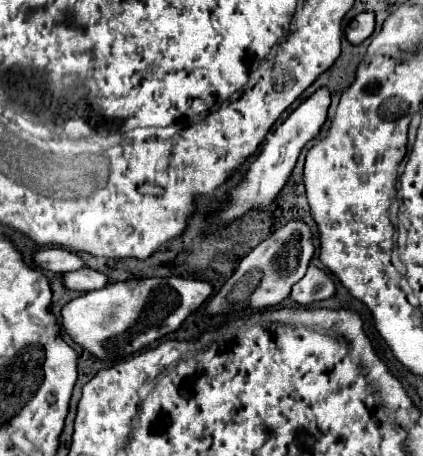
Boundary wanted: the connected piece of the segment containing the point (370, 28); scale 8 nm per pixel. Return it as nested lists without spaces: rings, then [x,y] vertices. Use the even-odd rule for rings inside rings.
[[[374,12],[358,14],[346,28],[346,38],[350,44],[364,42],[374,32]]]

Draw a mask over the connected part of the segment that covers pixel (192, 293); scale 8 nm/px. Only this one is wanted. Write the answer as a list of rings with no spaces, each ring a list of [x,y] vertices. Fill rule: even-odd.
[[[176,276],[114,282],[106,288],[90,290],[70,300],[62,308],[62,326],[68,336],[92,356],[100,360],[126,358],[132,352],[140,352],[148,344],[178,330],[178,326],[194,310],[198,310],[210,294],[212,286],[208,282]]]

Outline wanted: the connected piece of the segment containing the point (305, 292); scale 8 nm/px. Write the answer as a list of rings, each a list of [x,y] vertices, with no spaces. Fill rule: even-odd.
[[[310,266],[306,276],[294,284],[292,288],[292,300],[300,306],[308,306],[312,302],[320,302],[320,300],[326,300],[334,294],[334,282],[332,278],[322,272],[320,268],[316,266]]]

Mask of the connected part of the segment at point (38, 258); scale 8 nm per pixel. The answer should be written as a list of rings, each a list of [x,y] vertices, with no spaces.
[[[44,248],[32,254],[32,260],[38,268],[50,270],[50,272],[70,272],[78,270],[84,266],[84,262],[74,254],[64,248]]]

